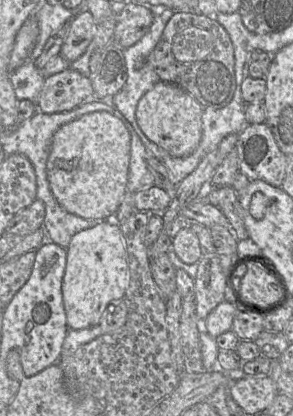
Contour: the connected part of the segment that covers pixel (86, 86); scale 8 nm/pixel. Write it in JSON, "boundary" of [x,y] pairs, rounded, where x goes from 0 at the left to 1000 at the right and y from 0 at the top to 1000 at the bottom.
{"boundary":[[[232,163],[154,188],[126,267],[154,274],[232,269],[317,233],[314,190]]]}

